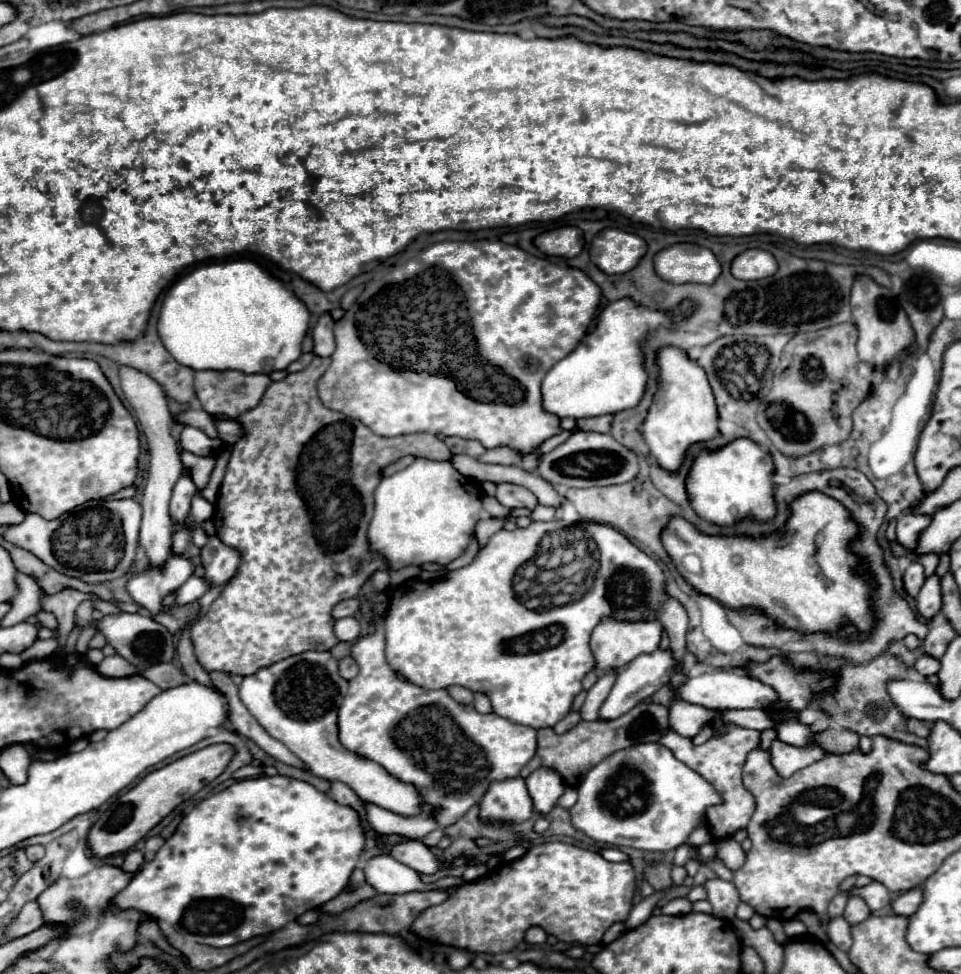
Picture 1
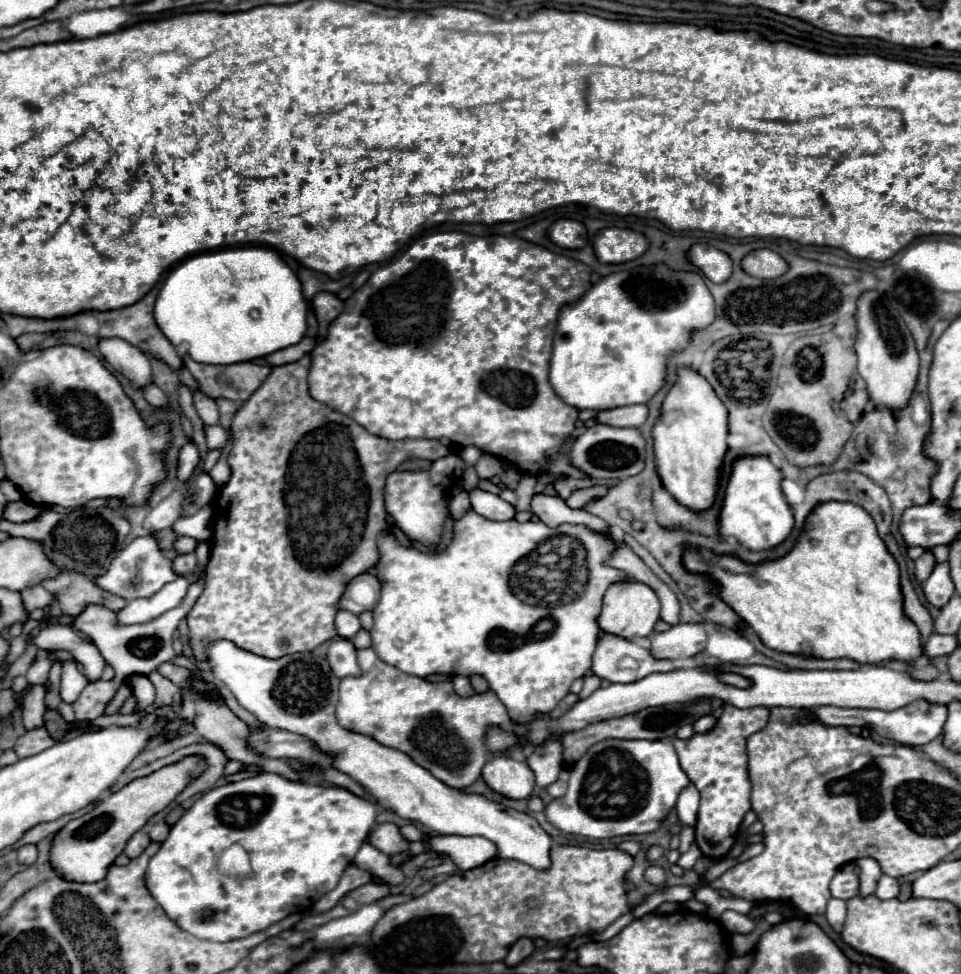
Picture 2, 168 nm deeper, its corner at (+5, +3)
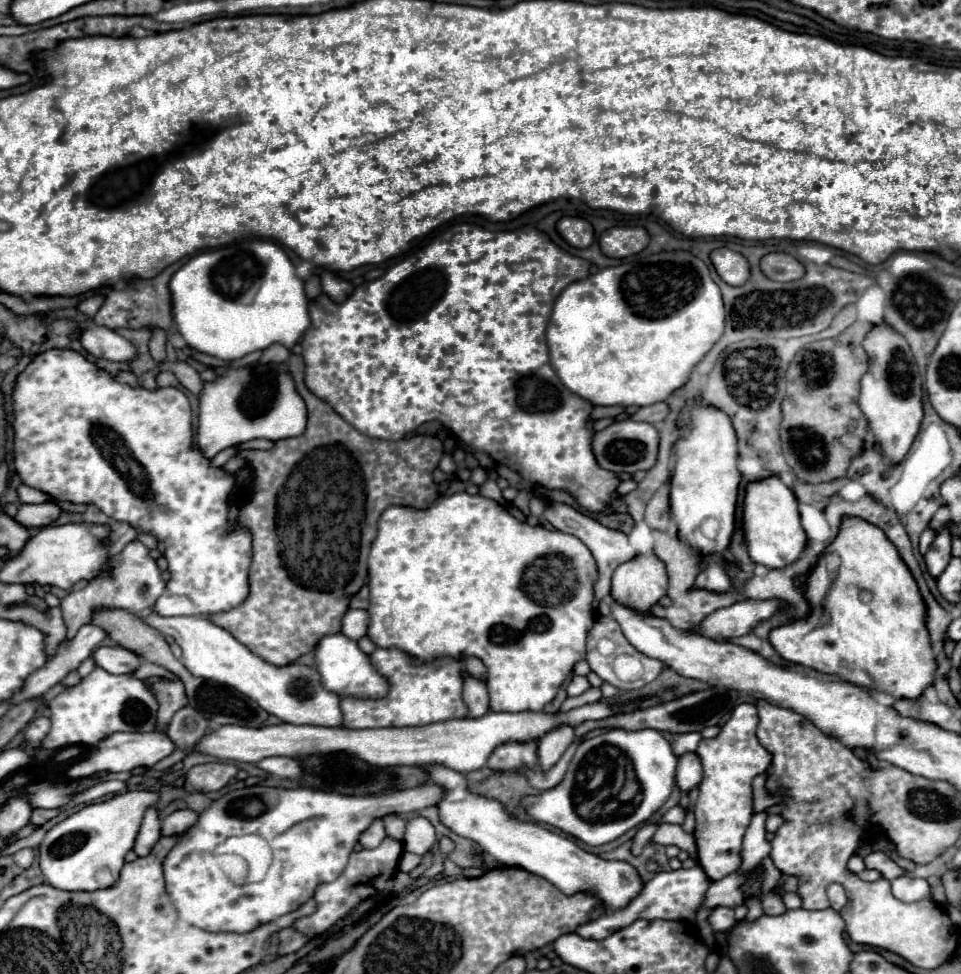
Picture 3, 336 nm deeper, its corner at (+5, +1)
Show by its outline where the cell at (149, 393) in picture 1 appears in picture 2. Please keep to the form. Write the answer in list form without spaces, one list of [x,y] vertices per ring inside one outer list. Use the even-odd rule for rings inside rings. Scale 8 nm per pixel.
[[[98,339],[98,349],[108,365],[116,371],[124,373],[136,387],[148,385],[150,379],[150,361],[148,357],[134,345],[124,339]]]

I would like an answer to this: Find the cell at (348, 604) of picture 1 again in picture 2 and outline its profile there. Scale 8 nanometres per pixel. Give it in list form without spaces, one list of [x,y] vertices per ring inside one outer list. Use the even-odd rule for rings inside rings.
[[[364,573],[348,583],[348,589],[340,599],[340,609],[358,615],[362,611],[372,611],[378,599],[380,599],[380,583],[376,581],[374,575]]]

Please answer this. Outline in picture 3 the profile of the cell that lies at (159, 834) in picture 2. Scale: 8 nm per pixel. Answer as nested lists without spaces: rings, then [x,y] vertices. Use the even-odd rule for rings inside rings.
[[[184,809],[184,811],[176,811],[172,815],[168,815],[164,821],[162,821],[162,837],[170,837],[170,835],[180,835],[184,833],[192,823],[196,823],[198,815],[190,809]]]

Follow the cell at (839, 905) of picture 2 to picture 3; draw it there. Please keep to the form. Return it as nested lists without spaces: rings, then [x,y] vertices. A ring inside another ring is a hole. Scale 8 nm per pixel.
[[[832,883],[832,885],[828,887],[828,899],[830,899],[830,907],[832,907],[834,911],[838,911],[838,913],[842,911],[844,903],[848,903],[846,893],[844,893],[844,887],[838,885],[838,883]]]

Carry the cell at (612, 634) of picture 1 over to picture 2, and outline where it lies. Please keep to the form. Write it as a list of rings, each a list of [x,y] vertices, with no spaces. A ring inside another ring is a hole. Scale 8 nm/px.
[[[618,581],[612,583],[604,595],[604,607],[598,619],[598,625],[606,633],[614,633],[626,639],[634,637],[648,637],[654,629],[654,623],[660,619],[660,603],[652,587],[640,583],[640,581]]]

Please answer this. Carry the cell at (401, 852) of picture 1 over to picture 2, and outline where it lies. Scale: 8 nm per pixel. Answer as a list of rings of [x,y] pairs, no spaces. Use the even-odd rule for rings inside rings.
[[[382,823],[378,825],[370,835],[368,841],[372,847],[376,847],[378,851],[386,853],[386,855],[396,855],[400,851],[406,849],[408,841],[404,841],[400,837],[400,829],[394,823]]]

